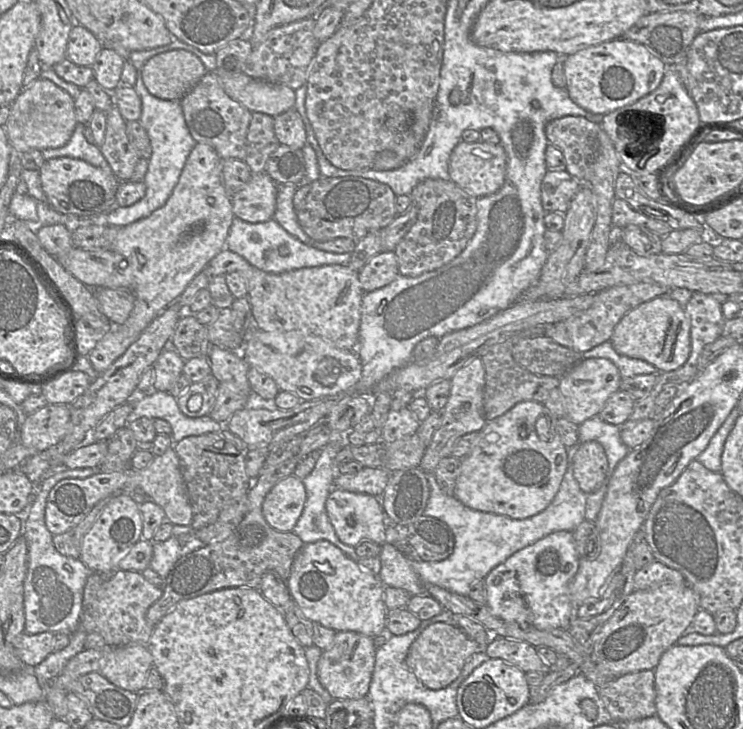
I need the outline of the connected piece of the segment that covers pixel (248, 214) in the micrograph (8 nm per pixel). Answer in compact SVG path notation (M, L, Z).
M252 173L243 189L231 197L234 216L248 223L262 223L273 218L278 184L266 173Z

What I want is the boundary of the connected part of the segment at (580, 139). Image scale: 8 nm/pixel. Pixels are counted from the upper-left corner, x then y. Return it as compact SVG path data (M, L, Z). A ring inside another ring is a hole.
M564 116L545 126L548 142L563 153L565 169L580 183L584 183L586 169L598 154L600 128L582 116Z

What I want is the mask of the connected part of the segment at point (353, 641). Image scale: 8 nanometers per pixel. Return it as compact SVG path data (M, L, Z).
M336 632L332 644L322 651L317 663L317 676L320 684L334 700L357 700L367 697L376 650L371 637L356 632Z

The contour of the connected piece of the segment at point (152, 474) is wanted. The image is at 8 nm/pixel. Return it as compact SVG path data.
M170 447L164 454L154 456L153 461L141 470L130 466L123 471L101 472L84 479L61 480L50 491L47 500L46 526L52 535L63 534L76 527L100 500L132 492L142 492L159 505L164 510L167 521L173 525L190 526L192 524L192 509L187 487L180 471L179 459L174 448Z

